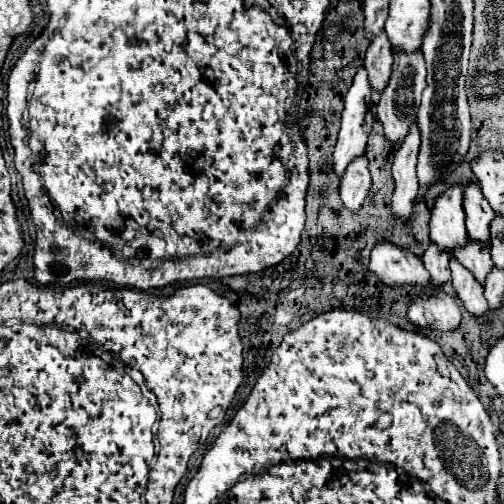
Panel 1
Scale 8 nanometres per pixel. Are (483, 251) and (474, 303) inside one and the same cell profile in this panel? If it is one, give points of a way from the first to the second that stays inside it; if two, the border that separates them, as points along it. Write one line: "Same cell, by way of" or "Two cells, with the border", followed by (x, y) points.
Two cells, with the border (452, 256), (459, 260), (468, 270), (471, 270), (473, 277), (476, 277), (476, 280), (481, 285), (484, 285)

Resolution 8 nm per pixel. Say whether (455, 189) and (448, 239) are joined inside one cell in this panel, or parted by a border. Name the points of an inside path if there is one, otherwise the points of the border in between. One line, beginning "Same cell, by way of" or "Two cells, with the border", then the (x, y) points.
Same cell, by way of (456, 215)

